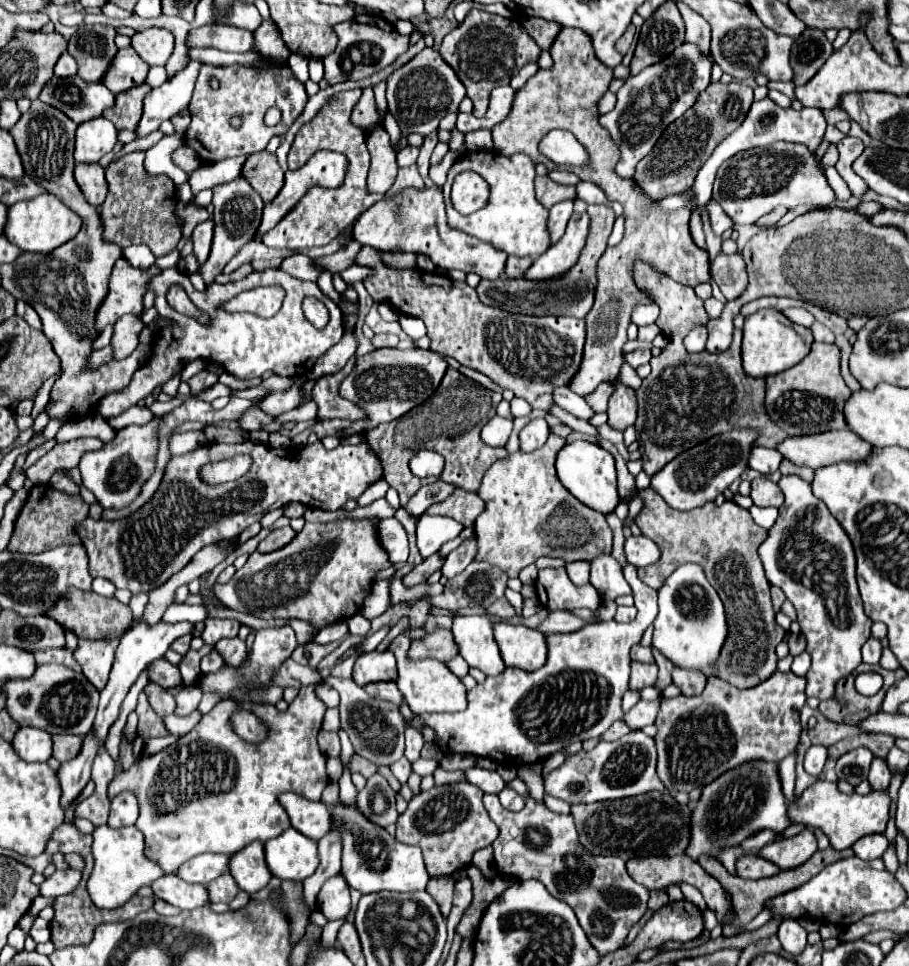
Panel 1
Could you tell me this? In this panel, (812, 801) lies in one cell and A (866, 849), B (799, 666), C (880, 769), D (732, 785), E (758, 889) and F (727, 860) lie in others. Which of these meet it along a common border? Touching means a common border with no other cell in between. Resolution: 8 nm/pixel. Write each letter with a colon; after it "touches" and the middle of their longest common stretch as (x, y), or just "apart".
A: touches (865, 836)
B: apart
C: touches (879, 790)
D: touches (788, 813)
E: touches (839, 850)
F: apart

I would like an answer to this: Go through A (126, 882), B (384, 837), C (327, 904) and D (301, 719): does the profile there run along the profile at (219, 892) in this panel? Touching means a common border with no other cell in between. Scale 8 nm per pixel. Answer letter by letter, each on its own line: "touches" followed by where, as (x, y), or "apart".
A: apart
B: apart
C: apart
D: apart

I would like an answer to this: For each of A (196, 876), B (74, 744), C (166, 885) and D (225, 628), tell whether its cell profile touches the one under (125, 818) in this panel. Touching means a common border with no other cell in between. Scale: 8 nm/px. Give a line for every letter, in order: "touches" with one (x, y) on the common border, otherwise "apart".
A: apart
B: apart
C: apart
D: apart

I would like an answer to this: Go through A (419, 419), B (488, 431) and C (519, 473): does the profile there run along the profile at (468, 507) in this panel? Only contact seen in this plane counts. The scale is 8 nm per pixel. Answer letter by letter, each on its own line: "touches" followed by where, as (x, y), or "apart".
A: touches (465, 489)
B: apart
C: touches (483, 509)

